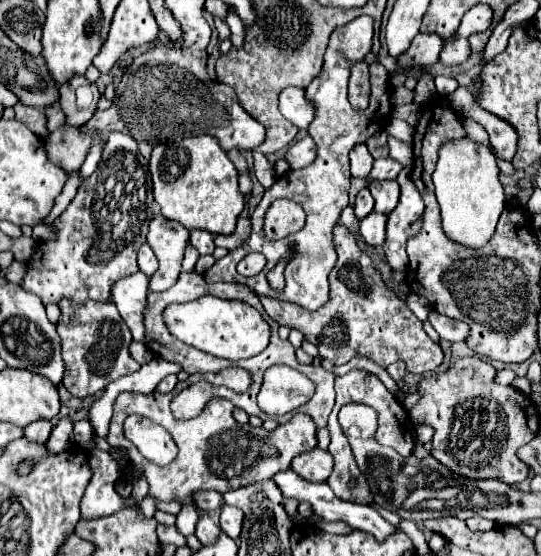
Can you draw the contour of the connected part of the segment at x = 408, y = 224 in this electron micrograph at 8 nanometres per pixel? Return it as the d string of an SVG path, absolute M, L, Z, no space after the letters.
M405 168L397 182L401 186L401 200L395 208L395 212L391 212L389 220L387 220L387 240L381 246L387 262L393 270L397 272L405 272L407 270L407 252L405 252L405 242L409 236L413 236L413 232L419 232L421 228L421 216L423 216L423 200L411 180L411 168Z

